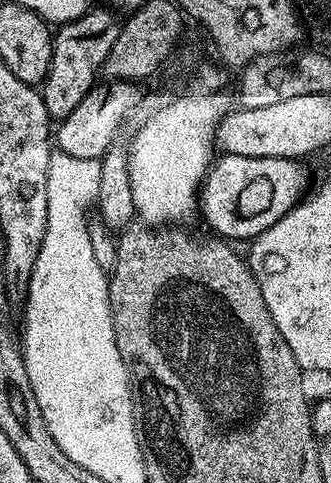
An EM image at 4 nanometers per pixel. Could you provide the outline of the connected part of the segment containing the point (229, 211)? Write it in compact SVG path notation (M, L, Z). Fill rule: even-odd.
M222 153L215 158L210 164L210 170L206 173L206 178L202 180L200 188L200 215L206 218L206 223L211 227L215 236L221 237L227 241L235 241L234 239L246 239L245 241L253 241L257 239L260 233L264 233L272 225L276 225L276 221L280 221L280 217L284 217L294 208L297 203L302 202L307 194L308 188L311 186L310 175L302 168L303 164L296 159L277 159L276 157L236 157L233 153Z

